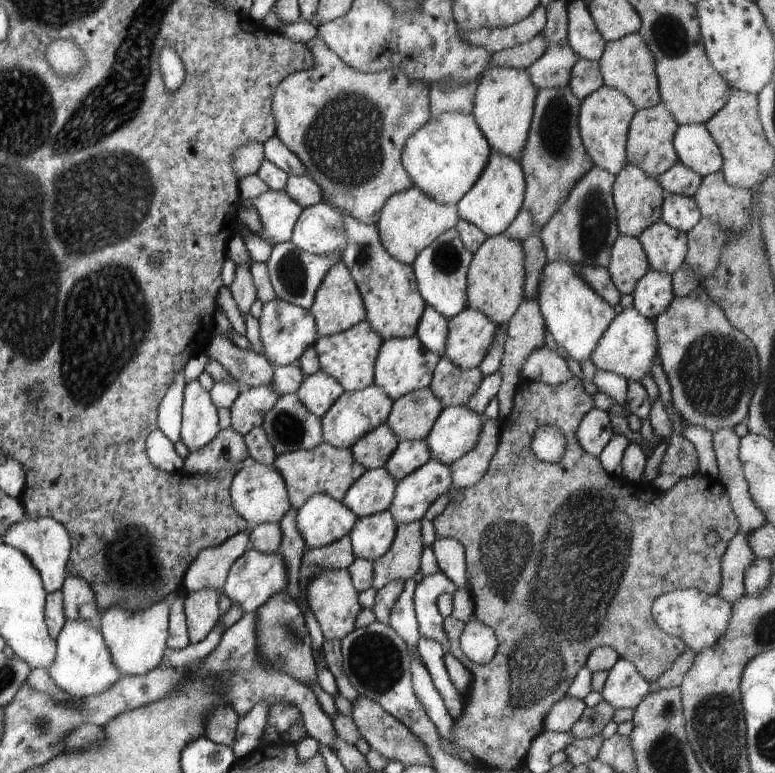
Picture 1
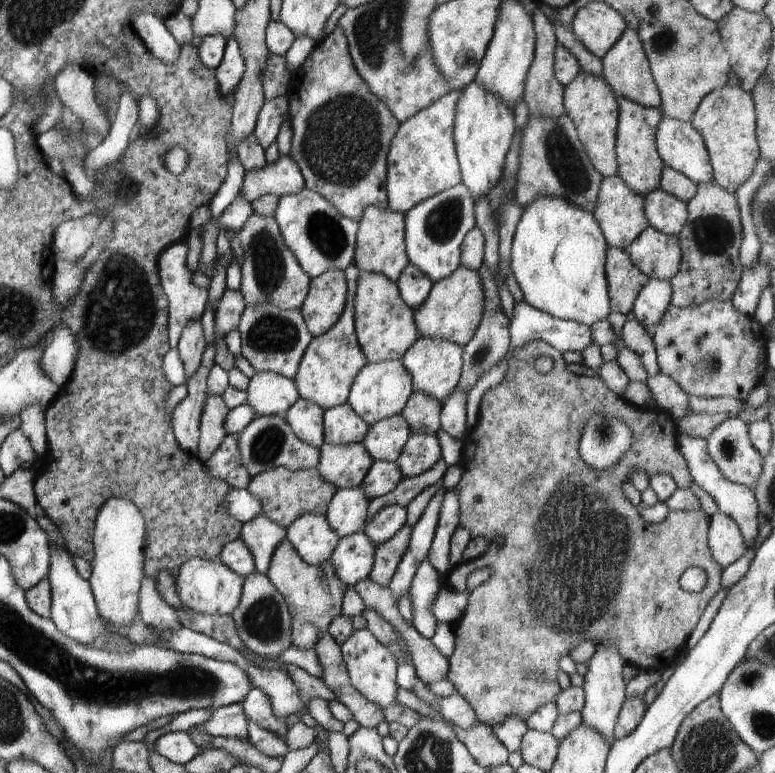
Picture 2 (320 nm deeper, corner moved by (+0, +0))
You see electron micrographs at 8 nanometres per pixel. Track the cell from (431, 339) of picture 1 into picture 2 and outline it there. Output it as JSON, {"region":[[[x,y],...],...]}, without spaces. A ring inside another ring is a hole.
{"region":[[[408,263],[397,280],[401,299],[417,311],[428,298],[433,280],[430,280],[414,263]]]}

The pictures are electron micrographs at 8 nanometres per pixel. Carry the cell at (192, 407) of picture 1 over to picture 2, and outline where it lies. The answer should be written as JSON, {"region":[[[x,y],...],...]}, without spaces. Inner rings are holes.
{"region":[[[200,319],[188,322],[180,335],[177,349],[182,359],[187,380],[199,369],[201,356],[205,347],[204,331]]]}

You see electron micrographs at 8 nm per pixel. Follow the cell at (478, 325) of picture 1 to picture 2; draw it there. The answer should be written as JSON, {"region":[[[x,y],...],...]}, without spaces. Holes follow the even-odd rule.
{"region":[[[420,336],[401,358],[404,368],[409,372],[413,392],[424,393],[441,403],[448,398],[459,385],[463,350],[452,341],[440,337]]]}

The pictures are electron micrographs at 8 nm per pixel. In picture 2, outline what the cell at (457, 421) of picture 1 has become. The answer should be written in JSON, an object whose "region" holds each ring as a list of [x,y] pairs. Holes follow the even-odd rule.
{"region":[[[412,433],[395,463],[402,478],[409,479],[426,472],[440,457],[440,444],[436,435]]]}

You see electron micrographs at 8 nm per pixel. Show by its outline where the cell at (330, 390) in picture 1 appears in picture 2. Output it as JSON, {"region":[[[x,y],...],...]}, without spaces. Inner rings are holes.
{"region":[[[299,398],[283,417],[300,440],[319,449],[324,443],[323,412],[316,403]]]}

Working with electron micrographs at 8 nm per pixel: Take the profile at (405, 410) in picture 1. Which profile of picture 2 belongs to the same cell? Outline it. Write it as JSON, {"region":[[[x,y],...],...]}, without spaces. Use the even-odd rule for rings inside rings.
{"region":[[[398,414],[369,427],[362,444],[374,461],[395,463],[410,434],[407,422]]]}

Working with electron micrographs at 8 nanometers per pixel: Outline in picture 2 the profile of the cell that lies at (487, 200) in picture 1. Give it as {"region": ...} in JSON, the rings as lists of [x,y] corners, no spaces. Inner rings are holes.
{"region":[[[478,81],[467,84],[460,92],[455,112],[455,123],[453,128],[454,144],[461,170],[461,182],[464,183],[471,192],[475,203],[476,199],[488,194],[488,191],[502,178],[506,153],[512,144],[512,138],[516,132],[513,110],[505,105],[505,102],[490,91],[485,91]]]}

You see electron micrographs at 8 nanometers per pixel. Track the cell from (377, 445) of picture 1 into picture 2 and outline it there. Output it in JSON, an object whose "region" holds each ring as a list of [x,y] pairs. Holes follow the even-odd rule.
{"region":[[[323,443],[319,448],[319,453],[317,472],[322,481],[330,483],[336,490],[360,488],[374,461],[362,443],[336,446]]]}

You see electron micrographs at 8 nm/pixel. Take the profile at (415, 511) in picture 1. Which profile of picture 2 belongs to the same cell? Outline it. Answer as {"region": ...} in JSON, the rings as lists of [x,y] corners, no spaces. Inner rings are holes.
{"region":[[[392,505],[377,512],[369,518],[364,527],[364,534],[377,549],[388,542],[407,523],[407,510]]]}

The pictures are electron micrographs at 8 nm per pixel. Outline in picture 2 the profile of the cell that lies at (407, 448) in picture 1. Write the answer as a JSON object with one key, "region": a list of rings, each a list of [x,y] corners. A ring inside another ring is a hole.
{"region":[[[373,461],[360,490],[370,502],[374,498],[377,499],[392,492],[402,479],[402,473],[396,463]]]}

